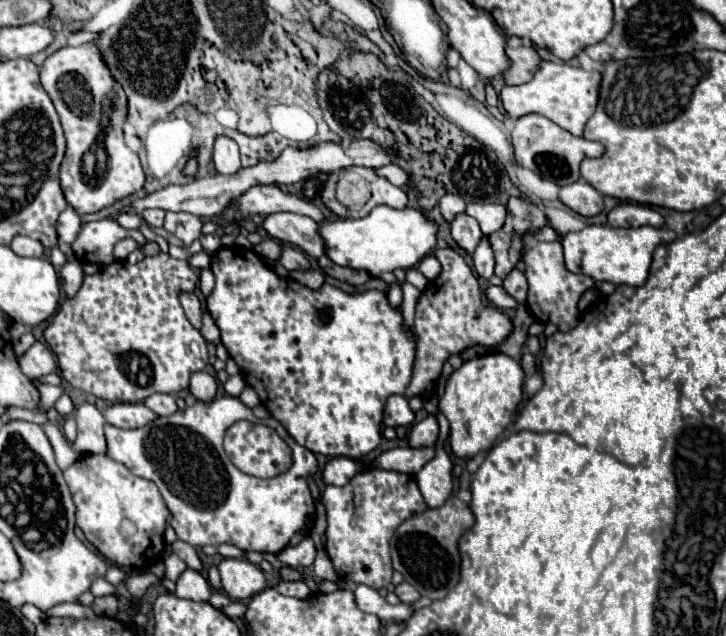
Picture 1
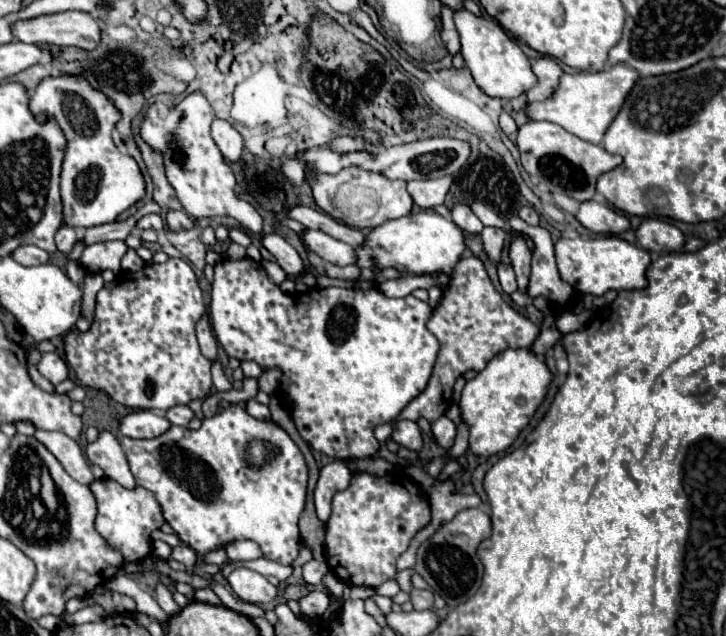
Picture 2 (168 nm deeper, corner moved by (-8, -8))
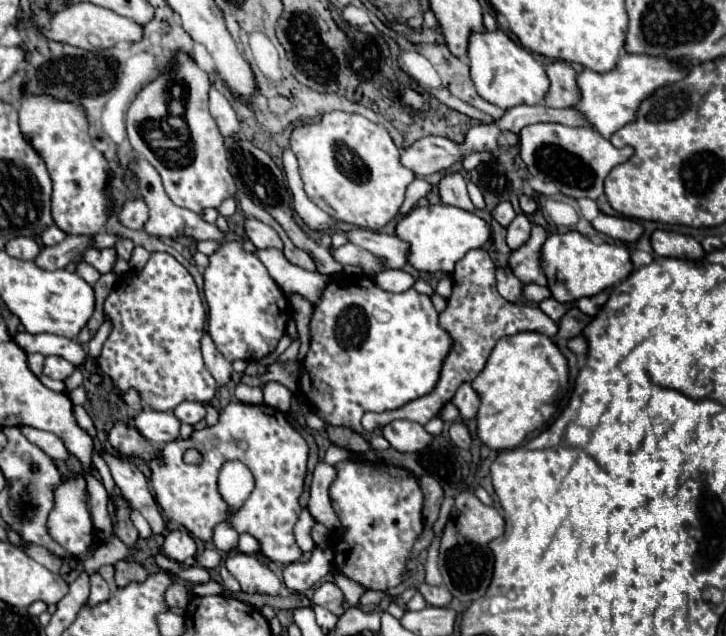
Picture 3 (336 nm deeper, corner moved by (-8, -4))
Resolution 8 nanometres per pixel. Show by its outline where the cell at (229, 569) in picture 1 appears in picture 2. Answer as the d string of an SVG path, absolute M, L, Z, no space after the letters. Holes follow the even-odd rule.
M234 569L228 577L228 583L238 599L246 603L270 603L276 597L276 587L256 571L250 569Z

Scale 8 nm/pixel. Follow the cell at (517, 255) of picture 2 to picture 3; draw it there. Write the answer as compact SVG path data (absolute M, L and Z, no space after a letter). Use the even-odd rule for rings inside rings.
M524 213L516 215L516 219L508 225L508 239L506 241L508 241L510 249L516 249L516 247L520 247L520 243L526 243L530 237L530 229L532 229L530 219Z

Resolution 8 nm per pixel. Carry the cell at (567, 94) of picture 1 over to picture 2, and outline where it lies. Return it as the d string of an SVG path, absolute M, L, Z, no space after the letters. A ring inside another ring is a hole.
M614 65L596 73L576 73L576 75L564 73L560 77L558 89L546 101L528 103L524 111L530 119L544 119L544 121L558 123L568 133L588 143L600 145L606 127L616 117L616 111L620 111L620 103L624 103L636 79L638 79L638 73L632 71L632 67L628 65Z

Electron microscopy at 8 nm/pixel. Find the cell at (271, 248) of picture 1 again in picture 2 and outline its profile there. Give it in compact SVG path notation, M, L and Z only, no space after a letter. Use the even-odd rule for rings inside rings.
M200 93L188 95L184 101L180 101L176 107L160 111L156 105L150 105L148 115L142 123L140 135L142 139L164 153L164 165L170 185L174 187L184 211L196 219L200 217L234 217L238 223L242 223L246 229L250 229L256 235L262 235L262 217L260 213L248 203L242 201L234 193L234 173L230 165L220 155L220 149L216 147L210 125L214 121L214 111L208 105L208 101Z

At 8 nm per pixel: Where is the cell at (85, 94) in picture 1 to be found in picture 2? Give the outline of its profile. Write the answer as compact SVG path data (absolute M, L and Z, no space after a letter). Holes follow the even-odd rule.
M82 75L46 77L36 87L30 99L30 107L36 115L54 115L68 139L60 177L66 225L88 229L94 225L112 223L122 211L146 195L142 169L130 155L120 153L112 139L112 131L122 119L122 113L116 109L114 101L108 95L96 91L88 79ZM72 115L76 115L78 121L74 121Z

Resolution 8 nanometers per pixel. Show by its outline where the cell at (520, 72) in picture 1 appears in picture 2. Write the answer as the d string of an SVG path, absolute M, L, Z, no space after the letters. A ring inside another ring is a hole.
M540 57L536 61L530 58L530 61L532 71L538 77L538 83L526 91L526 97L528 97L528 101L544 101L558 87L558 79L562 75L562 69L552 57Z

